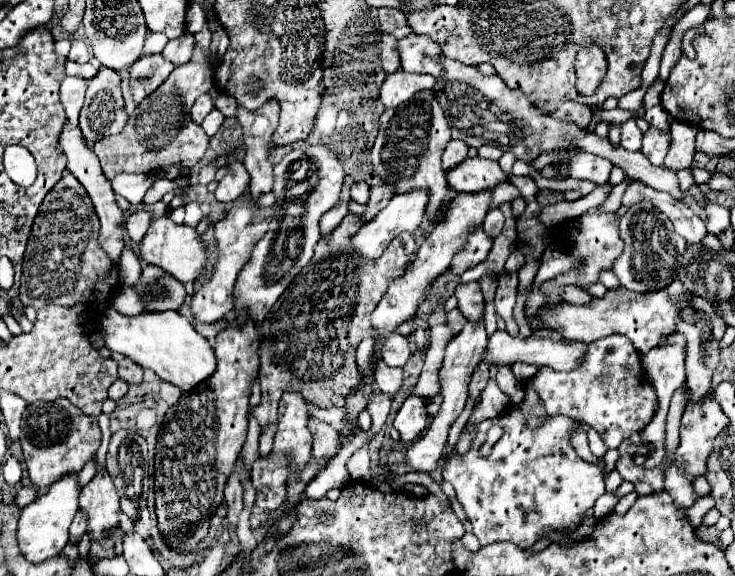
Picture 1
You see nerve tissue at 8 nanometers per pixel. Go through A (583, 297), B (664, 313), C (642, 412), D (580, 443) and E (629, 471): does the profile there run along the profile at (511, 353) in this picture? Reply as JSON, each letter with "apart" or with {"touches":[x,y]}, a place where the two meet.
{"A":"apart","B":{"touches":[566,337]},"C":{"touches":[569,370]},"D":"apart","E":"apart"}

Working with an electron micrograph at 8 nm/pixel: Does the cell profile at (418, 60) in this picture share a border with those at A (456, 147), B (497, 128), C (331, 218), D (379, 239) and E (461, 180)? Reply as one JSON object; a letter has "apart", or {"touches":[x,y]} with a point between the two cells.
{"A":"apart","B":{"touches":[443,67]},"C":"apart","D":"apart","E":"apart"}

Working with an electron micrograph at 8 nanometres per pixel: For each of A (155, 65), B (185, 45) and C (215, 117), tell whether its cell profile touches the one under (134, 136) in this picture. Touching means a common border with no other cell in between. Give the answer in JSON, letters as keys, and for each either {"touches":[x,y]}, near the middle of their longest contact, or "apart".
{"A":{"touches":[158,87]},"B":{"touches":[183,64]},"C":{"touches":[204,131]}}

